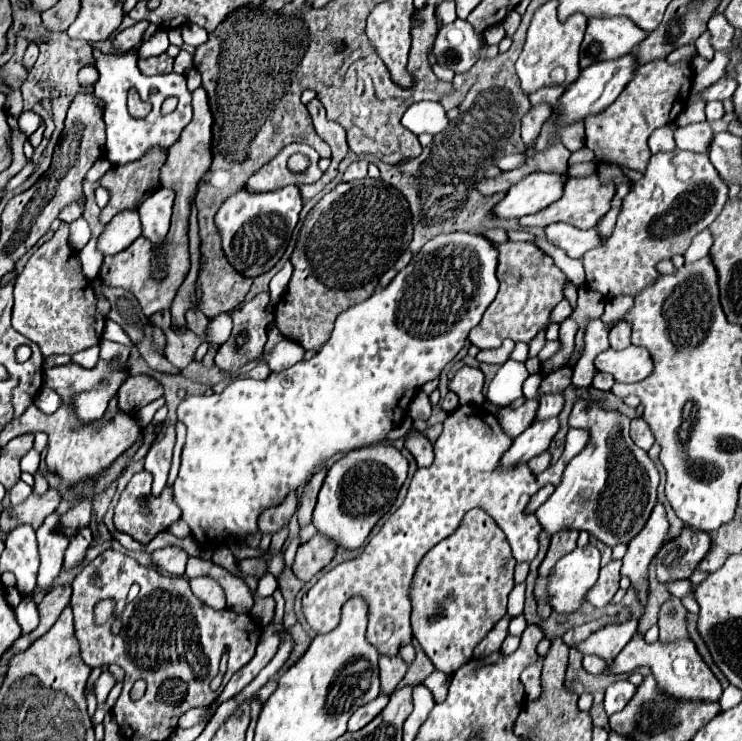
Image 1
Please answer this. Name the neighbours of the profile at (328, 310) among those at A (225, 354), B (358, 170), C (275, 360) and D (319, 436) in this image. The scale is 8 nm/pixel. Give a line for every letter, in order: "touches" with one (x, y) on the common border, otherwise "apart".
A: touches (272, 313)
B: touches (355, 179)
C: touches (295, 341)
D: touches (343, 312)

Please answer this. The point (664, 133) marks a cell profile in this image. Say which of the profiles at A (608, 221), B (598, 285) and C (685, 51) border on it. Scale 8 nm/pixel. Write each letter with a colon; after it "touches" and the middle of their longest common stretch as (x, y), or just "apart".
A: apart
B: touches (665, 151)
C: apart

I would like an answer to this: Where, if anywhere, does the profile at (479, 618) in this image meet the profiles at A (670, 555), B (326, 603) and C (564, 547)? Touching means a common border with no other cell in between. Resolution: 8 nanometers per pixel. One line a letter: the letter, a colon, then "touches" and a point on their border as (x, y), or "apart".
A: apart
B: touches (445, 538)
C: apart

